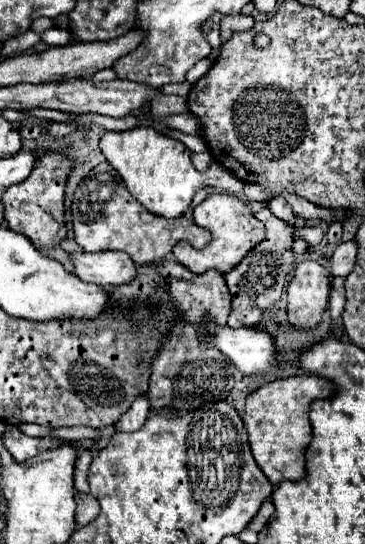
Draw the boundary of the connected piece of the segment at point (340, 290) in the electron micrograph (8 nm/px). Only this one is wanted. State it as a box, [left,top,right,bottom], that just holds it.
[330,277,344,321]

